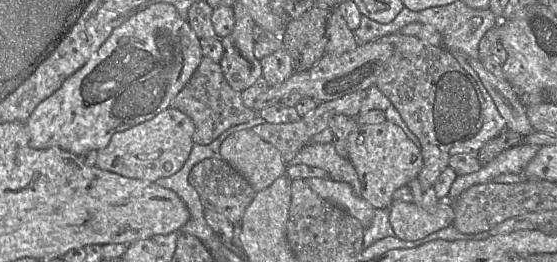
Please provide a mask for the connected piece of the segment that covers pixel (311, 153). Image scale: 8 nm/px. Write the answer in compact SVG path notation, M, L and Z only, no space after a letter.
M309 142L287 166L298 164L325 170L329 179L350 184L355 195L361 197L361 184L354 166L349 159L338 154L332 142L327 144Z

